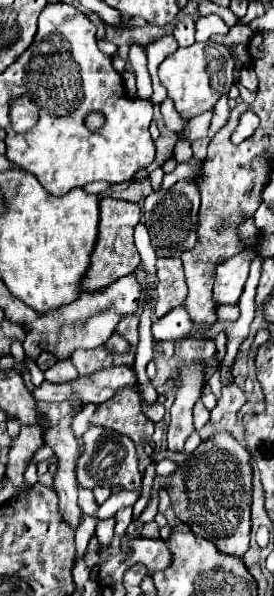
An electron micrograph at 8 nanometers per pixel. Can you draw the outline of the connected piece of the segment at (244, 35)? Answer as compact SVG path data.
M235 24L229 30L229 34L215 36L215 42L225 44L225 46L231 46L231 44L245 44L247 46L249 40L251 40L251 36L253 36L253 30L249 28L249 24Z

